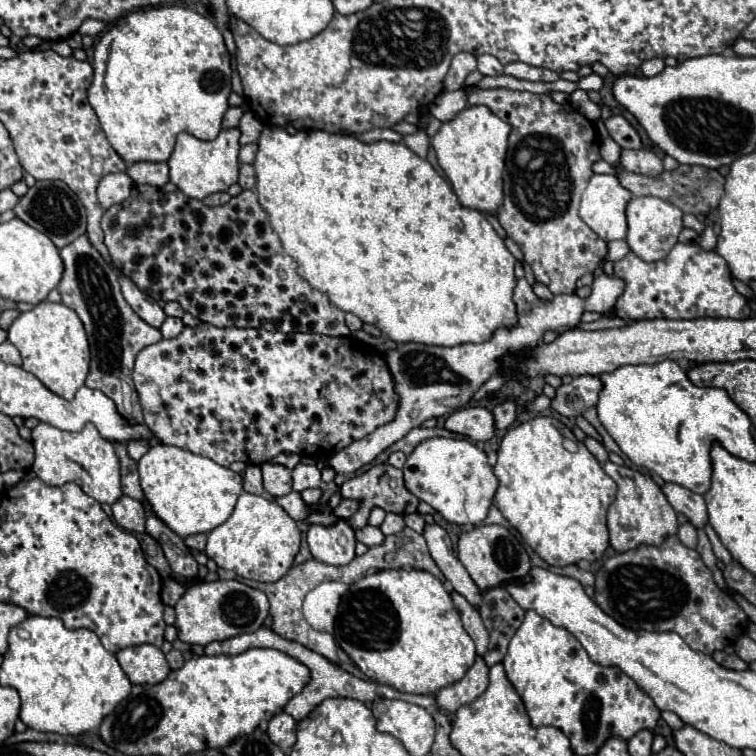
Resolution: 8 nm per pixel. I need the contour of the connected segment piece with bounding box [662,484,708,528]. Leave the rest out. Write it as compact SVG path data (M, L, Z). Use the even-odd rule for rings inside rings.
M664 484L662 492L666 494L668 502L672 508L680 514L684 514L692 526L704 528L708 524L708 512L706 512L706 502L700 494L690 492L688 488L682 488L678 484Z

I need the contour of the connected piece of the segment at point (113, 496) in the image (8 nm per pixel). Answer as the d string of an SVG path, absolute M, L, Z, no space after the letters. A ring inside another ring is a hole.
M40 422L32 430L32 444L36 450L32 470L48 486L62 486L74 482L94 500L110 506L122 496L118 456L114 452L114 446L98 434L94 424L86 424L84 430L80 432L64 432L50 424Z

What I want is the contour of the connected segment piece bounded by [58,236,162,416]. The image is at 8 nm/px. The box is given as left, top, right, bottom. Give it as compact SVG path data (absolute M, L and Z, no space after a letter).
M80 236L72 244L64 246L60 250L60 258L64 262L64 274L58 284L62 302L80 316L90 340L92 362L90 362L90 374L86 378L86 386L102 390L106 396L110 396L116 402L118 412L126 416L122 404L122 382L132 384L136 354L142 348L162 340L162 334L158 328L146 324L130 308L130 304L126 304L120 292L116 270L90 244L88 236Z

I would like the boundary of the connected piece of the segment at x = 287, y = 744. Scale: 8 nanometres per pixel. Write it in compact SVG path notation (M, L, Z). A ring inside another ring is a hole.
M278 712L270 720L268 736L276 746L280 746L284 752L288 752L296 742L296 720L286 712Z

